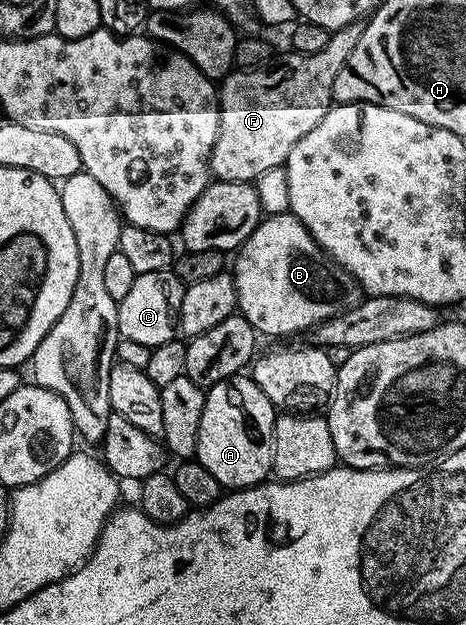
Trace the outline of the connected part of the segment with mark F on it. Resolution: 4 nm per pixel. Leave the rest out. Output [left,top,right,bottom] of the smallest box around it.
[208,21,365,182]

